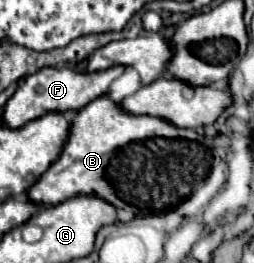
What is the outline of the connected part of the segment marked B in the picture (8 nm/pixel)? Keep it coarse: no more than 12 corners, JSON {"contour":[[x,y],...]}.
{"contour":[[99,97],[29,189],[99,195],[137,217],[207,179],[193,129]]}

